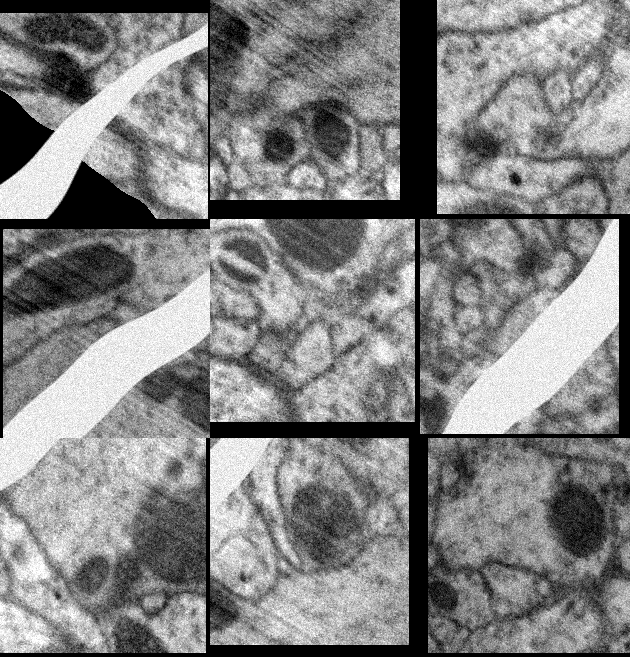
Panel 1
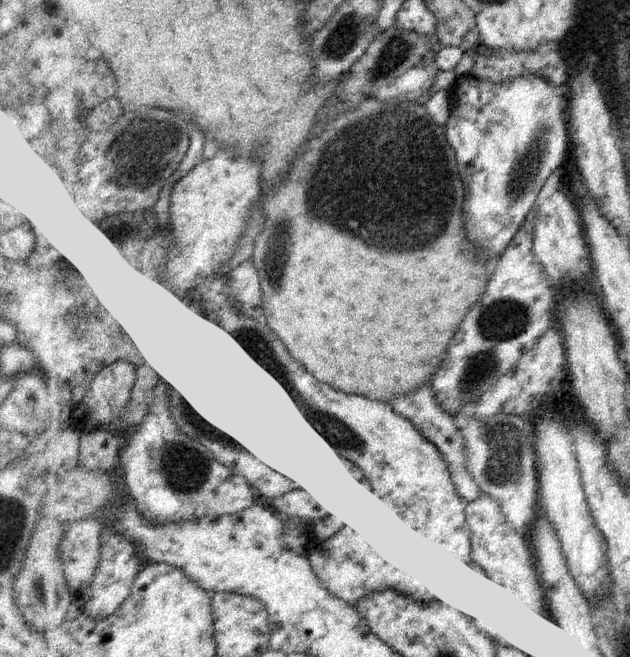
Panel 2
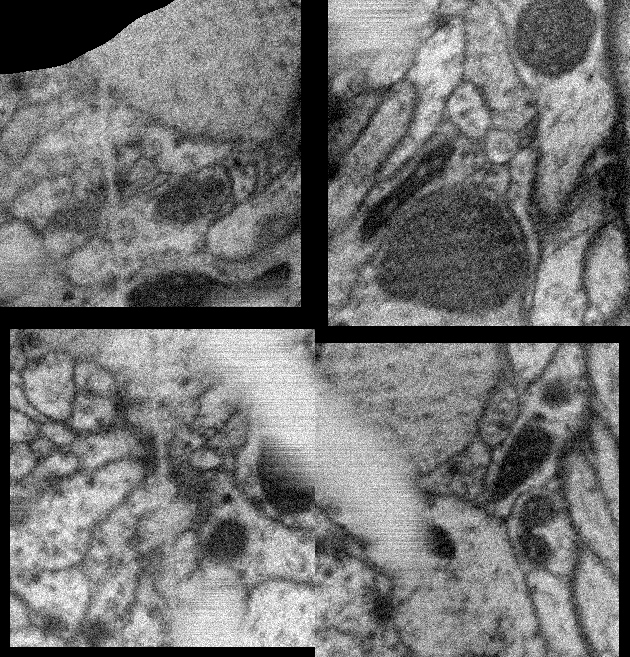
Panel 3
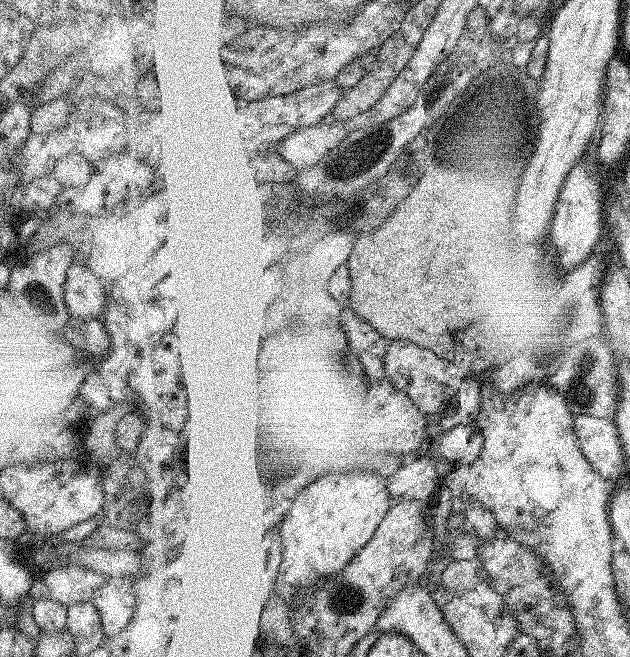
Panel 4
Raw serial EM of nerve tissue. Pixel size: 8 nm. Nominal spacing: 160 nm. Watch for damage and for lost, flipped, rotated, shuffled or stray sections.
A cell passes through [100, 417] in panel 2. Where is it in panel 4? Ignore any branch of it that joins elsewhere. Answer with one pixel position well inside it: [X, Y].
[282, 315]

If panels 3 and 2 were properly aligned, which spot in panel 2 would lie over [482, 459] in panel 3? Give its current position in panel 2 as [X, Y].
[421, 383]

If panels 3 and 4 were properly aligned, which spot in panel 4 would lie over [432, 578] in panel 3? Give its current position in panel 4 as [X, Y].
[495, 430]

